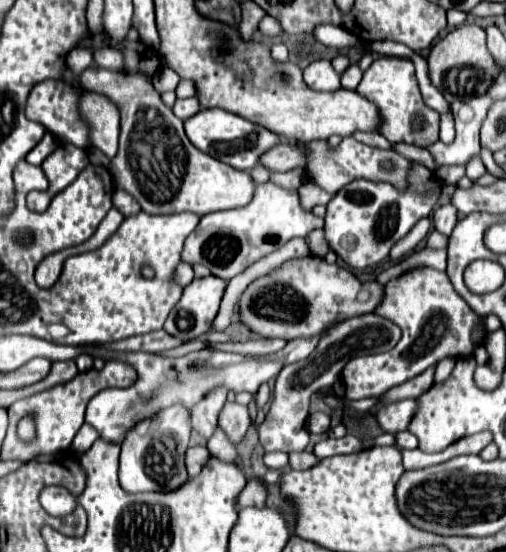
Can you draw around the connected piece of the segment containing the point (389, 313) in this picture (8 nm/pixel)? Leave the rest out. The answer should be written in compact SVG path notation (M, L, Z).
M416 269L416 273L408 273L408 277L400 281L386 283L384 291L384 301L376 307L376 313L400 325L402 339L386 353L354 357L346 363L342 381L350 401L384 395L388 389L420 375L444 357L468 357L474 349L470 333L478 321L478 315L454 291L446 273L436 273L436 269Z

